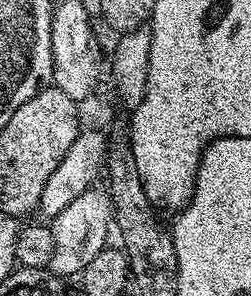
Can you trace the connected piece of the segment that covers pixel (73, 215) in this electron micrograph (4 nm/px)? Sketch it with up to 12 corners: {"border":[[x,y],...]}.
{"border":[[104,189],[74,194],[52,215],[48,269],[80,275],[114,225]]}

